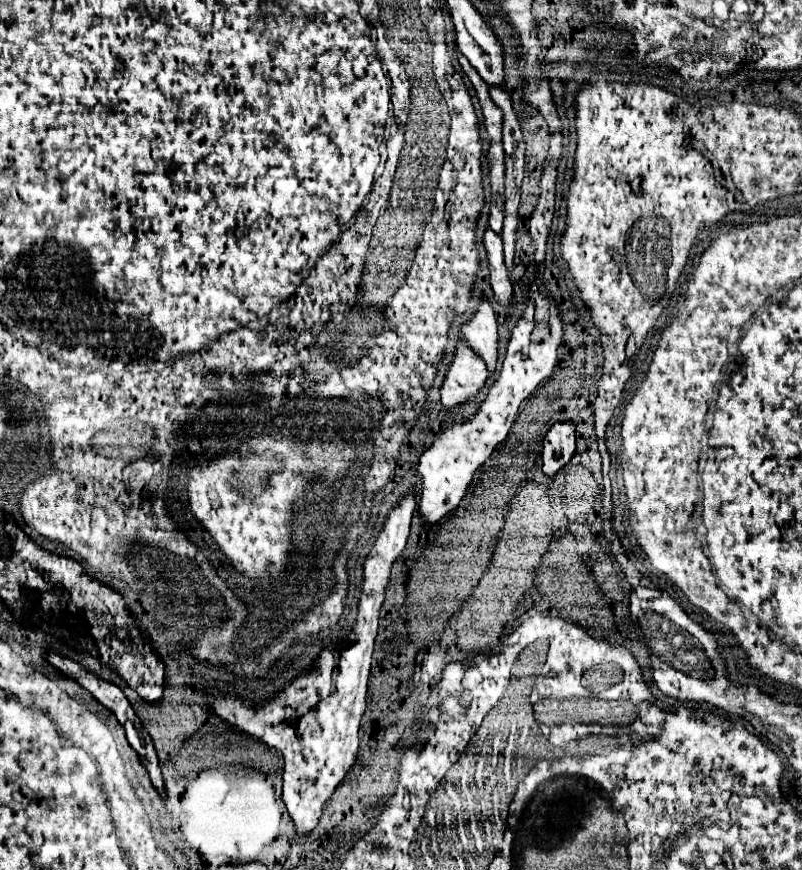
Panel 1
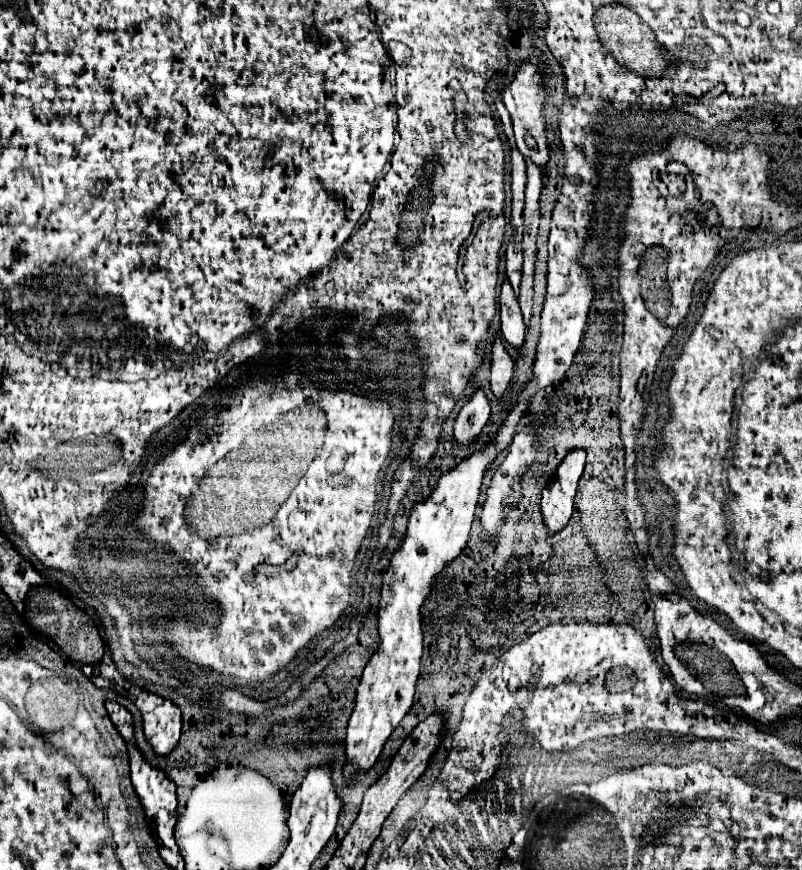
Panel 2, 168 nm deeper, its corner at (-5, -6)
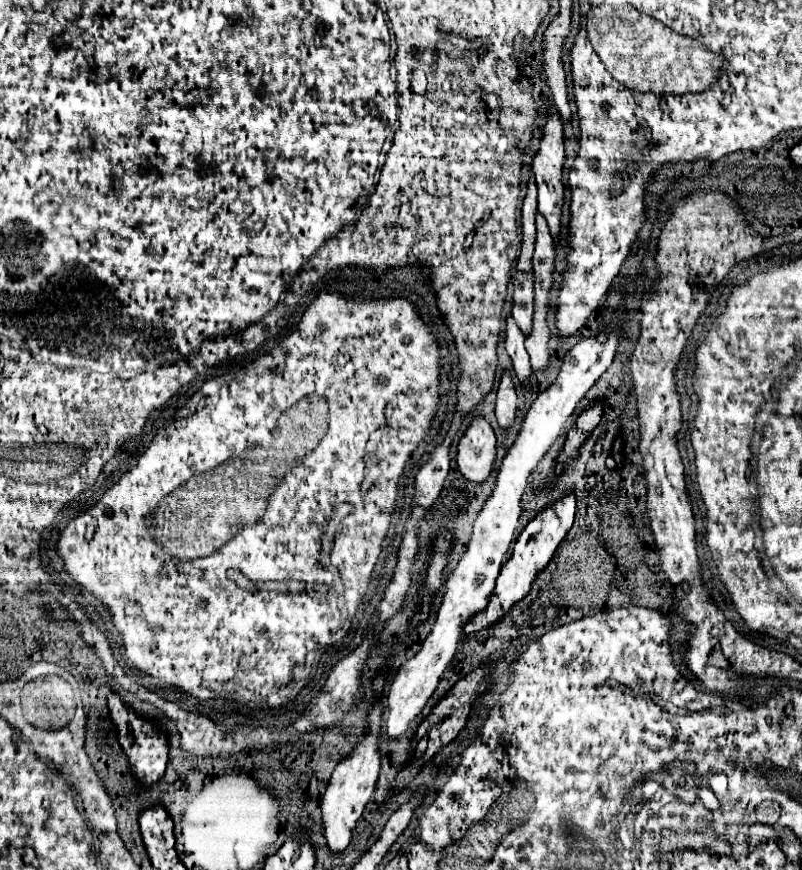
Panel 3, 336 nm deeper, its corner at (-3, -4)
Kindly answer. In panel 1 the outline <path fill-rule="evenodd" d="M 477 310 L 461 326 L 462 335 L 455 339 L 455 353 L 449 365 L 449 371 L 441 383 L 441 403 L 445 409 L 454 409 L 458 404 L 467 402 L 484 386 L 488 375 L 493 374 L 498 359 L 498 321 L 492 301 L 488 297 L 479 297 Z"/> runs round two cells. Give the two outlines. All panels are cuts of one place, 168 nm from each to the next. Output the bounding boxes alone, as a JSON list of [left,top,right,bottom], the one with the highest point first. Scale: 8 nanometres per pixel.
[[461,297,498,374],[440,337,489,409]]

